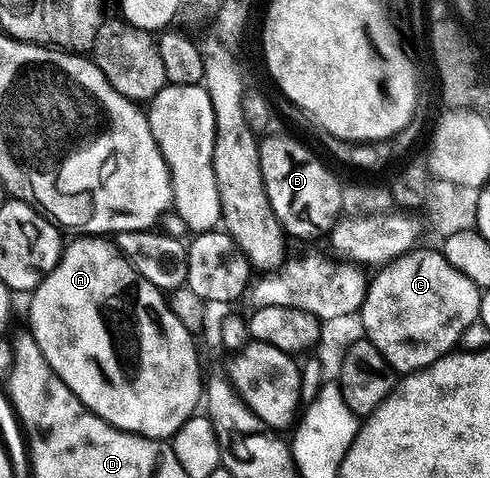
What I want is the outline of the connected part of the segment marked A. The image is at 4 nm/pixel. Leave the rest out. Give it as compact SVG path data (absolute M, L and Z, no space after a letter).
M75 236L72 242L64 245L62 254L59 255L59 263L49 271L41 280L41 284L30 291L31 307L27 314L31 317L29 332L37 340L49 368L65 380L65 384L81 400L81 404L88 406L101 420L113 424L119 430L128 430L134 434L140 434L146 438L170 439L200 409L201 399L205 394L205 378L199 375L199 354L195 351L196 339L186 330L185 325L174 315L170 308L164 291L158 290L149 280L145 280L133 268L131 261L120 252L114 241L107 236Z

